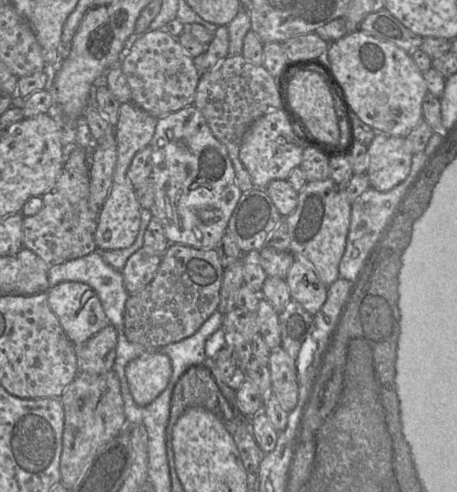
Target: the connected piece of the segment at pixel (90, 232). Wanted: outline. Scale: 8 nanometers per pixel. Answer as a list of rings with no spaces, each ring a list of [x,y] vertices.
[[[77,144],[53,189],[41,196],[42,209],[33,216],[23,218],[23,246],[44,260],[49,267],[86,256],[97,249],[95,232],[100,210],[92,210],[90,206],[89,186],[88,153]]]

